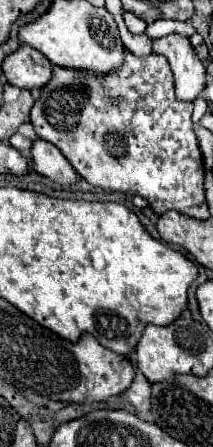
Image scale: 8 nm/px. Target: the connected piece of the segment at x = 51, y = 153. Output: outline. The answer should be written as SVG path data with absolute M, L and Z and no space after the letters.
M36 139L32 145L32 165L36 173L52 179L54 183L72 185L78 181L76 171L68 165L68 159L60 153L60 149L44 139Z

